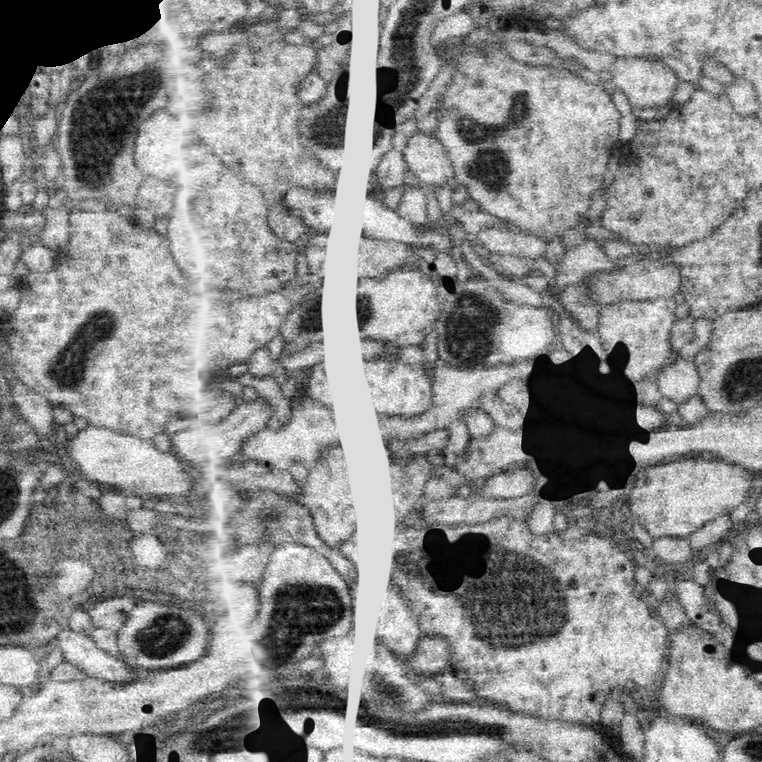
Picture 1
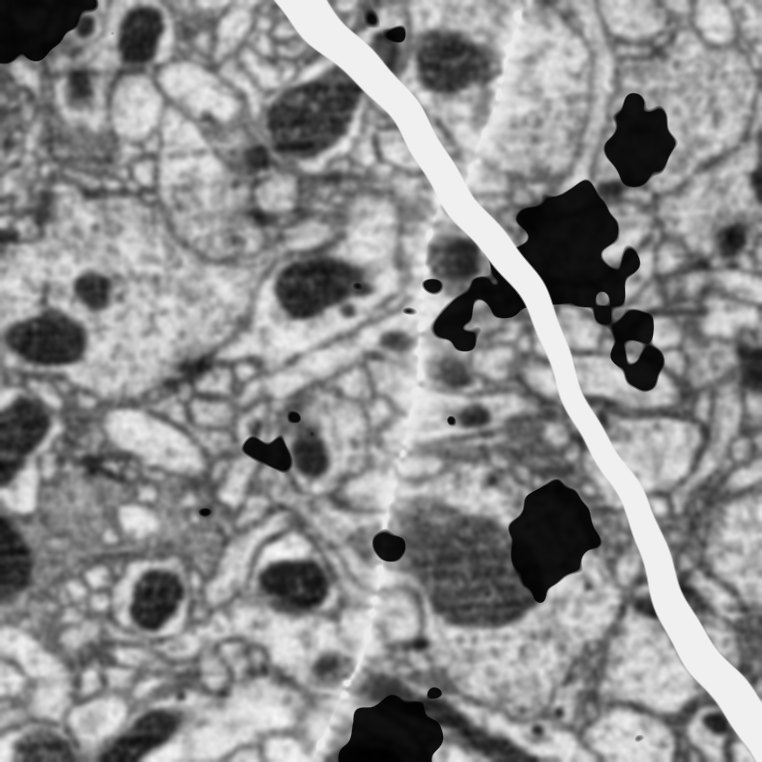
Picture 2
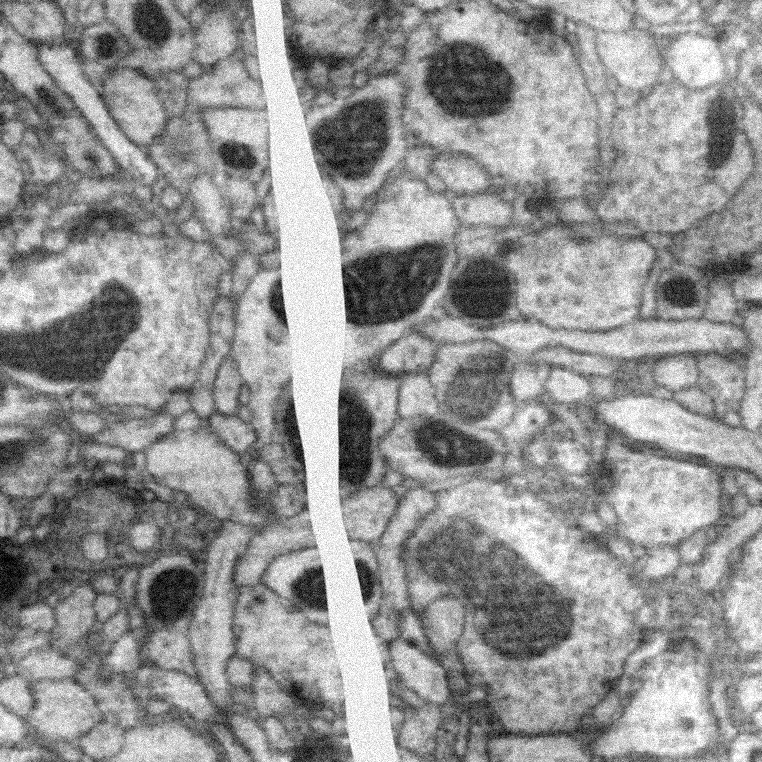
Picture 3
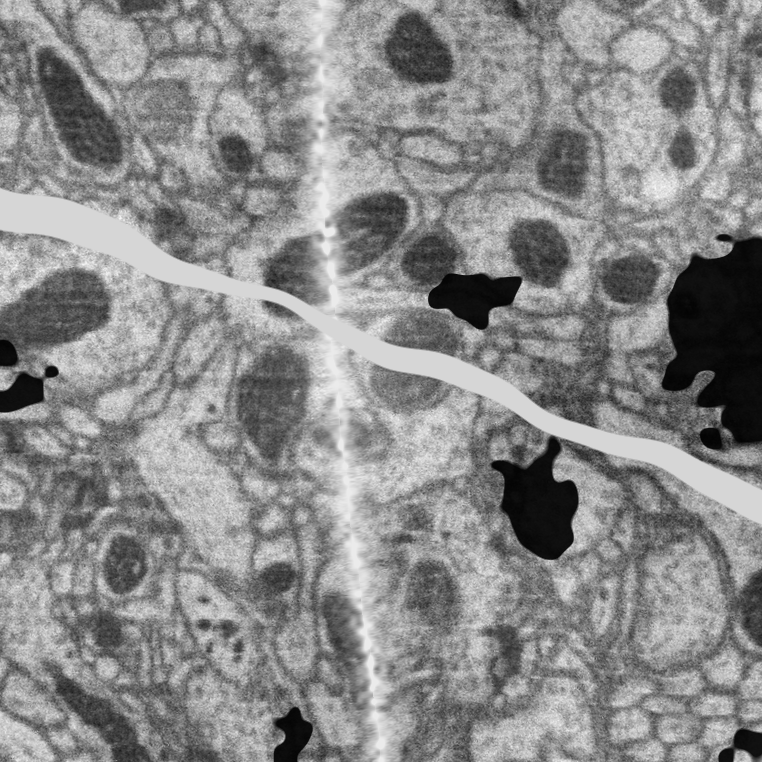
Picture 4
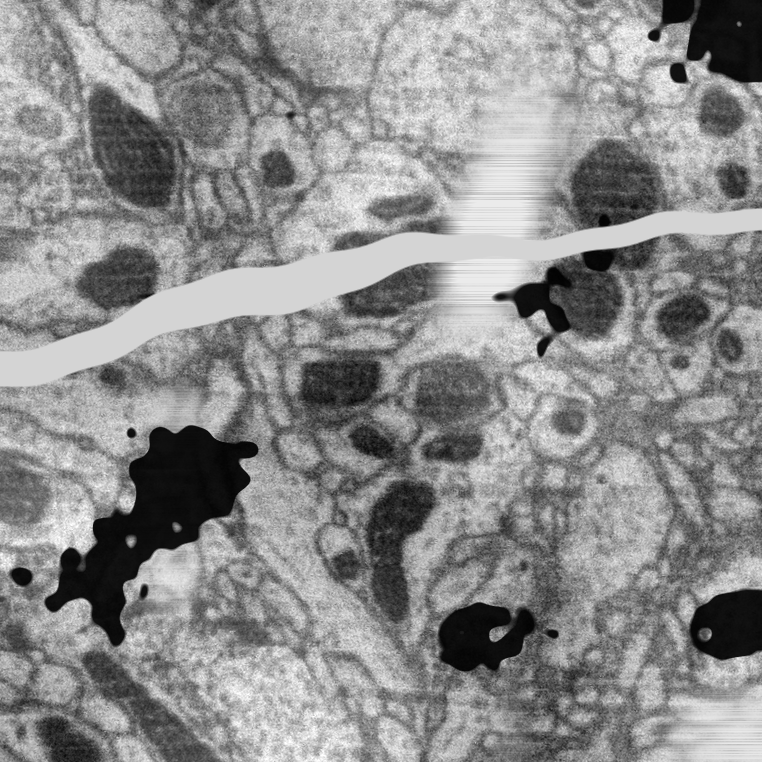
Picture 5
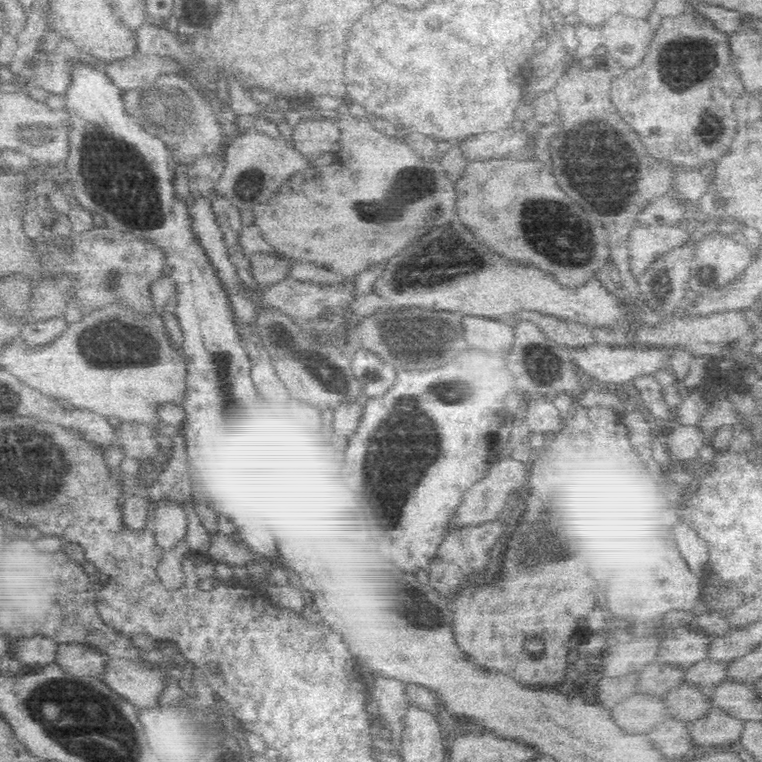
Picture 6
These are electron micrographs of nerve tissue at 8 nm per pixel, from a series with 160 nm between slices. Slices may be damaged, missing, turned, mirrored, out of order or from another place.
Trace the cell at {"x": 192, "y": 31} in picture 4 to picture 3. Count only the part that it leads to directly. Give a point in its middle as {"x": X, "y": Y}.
{"x": 217, "y": 39}

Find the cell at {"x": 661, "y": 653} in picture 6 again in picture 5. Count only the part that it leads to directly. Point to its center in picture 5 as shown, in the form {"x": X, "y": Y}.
{"x": 682, "y": 705}

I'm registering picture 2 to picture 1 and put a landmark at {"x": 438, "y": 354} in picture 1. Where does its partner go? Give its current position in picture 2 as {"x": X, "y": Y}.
{"x": 397, "y": 340}

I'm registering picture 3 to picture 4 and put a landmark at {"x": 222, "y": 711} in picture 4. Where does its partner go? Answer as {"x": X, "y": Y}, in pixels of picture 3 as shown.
{"x": 281, "y": 707}

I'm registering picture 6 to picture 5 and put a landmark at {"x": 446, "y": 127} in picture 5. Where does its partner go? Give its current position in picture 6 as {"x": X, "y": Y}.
{"x": 426, "y": 115}

